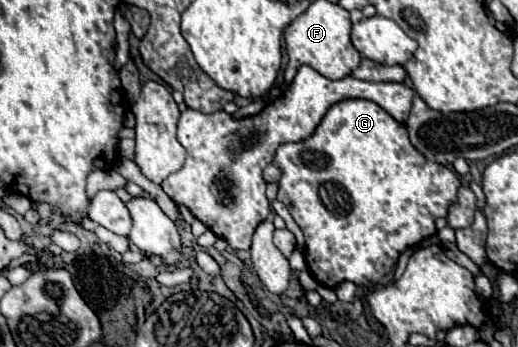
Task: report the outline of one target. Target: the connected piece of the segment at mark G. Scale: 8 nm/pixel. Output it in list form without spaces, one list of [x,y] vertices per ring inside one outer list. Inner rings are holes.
[[[346,99],[340,101],[336,105],[332,105],[328,109],[328,113],[324,115],[322,123],[318,125],[318,129],[314,131],[314,135],[306,141],[300,143],[284,143],[278,147],[276,151],[276,159],[274,163],[282,169],[282,179],[278,183],[278,199],[288,207],[290,215],[294,217],[294,221],[298,223],[298,227],[302,229],[304,237],[306,237],[306,263],[308,263],[308,271],[316,277],[318,283],[326,285],[326,287],[336,287],[342,281],[352,281],[356,285],[372,285],[378,283],[386,273],[390,273],[396,263],[398,257],[404,249],[418,245],[420,241],[432,237],[436,233],[436,219],[438,217],[446,217],[448,207],[456,201],[456,193],[460,189],[460,179],[458,175],[444,165],[438,165],[430,159],[426,159],[422,153],[418,153],[410,139],[408,139],[408,131],[402,123],[398,123],[392,115],[388,115],[382,107],[378,107],[374,101],[366,101],[366,99]]]

